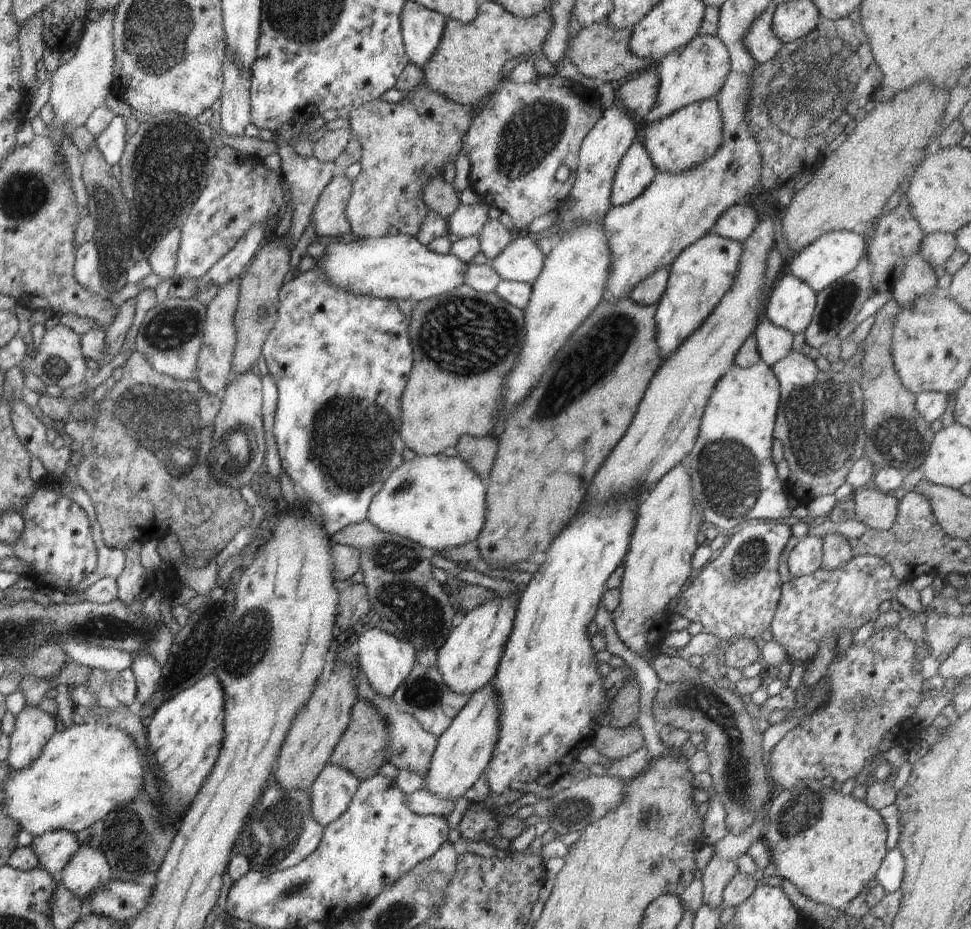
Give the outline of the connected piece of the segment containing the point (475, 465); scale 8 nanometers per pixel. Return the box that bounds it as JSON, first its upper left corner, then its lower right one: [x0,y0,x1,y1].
[455,435,498,482]

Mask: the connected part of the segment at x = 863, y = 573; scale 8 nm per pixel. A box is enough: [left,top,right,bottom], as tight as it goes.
[770,555,907,666]

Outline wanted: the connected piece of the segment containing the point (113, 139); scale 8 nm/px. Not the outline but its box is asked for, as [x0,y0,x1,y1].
[95,116,126,167]

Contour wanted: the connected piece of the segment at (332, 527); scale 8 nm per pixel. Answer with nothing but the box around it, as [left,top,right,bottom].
[261,266,413,536]

